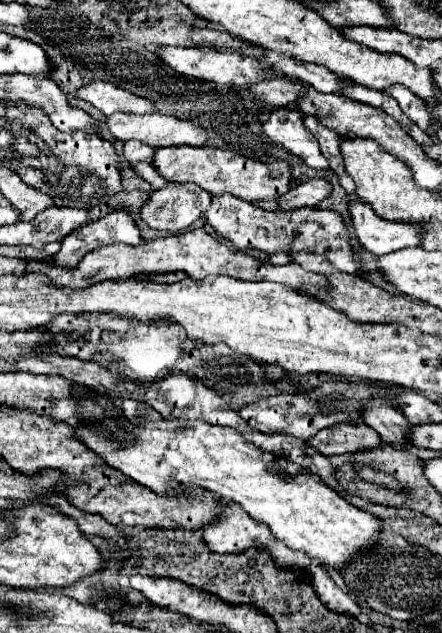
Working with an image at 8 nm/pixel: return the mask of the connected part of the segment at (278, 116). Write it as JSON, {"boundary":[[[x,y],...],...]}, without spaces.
{"boundary":[[[290,108],[272,110],[268,120],[262,122],[262,132],[270,140],[288,148],[292,154],[300,156],[308,166],[318,168],[318,170],[328,168],[328,160],[322,156],[316,138],[302,124],[300,112],[290,110]]]}

